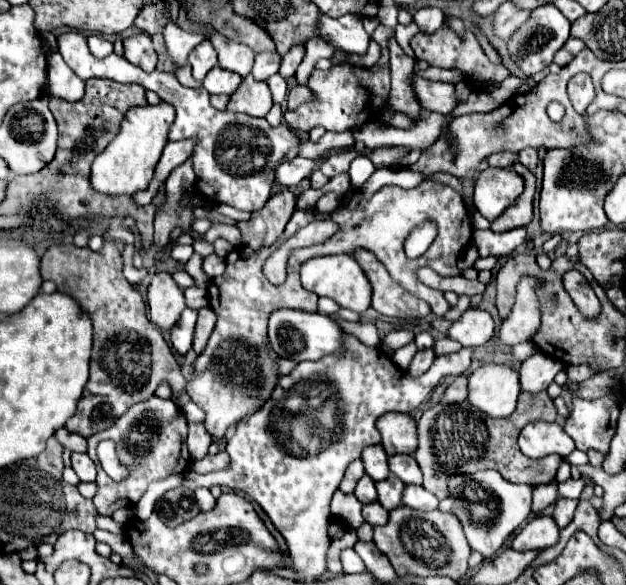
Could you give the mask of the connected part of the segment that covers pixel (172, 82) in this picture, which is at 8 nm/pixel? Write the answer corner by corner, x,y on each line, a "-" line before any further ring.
69,31
61,35
59,39
59,53
63,55
65,63
83,79
111,79
117,83
137,83
145,89
155,91
163,101
171,103
177,111
177,117
169,129
169,139
195,139
195,151
193,151
193,169
197,175
197,181
203,181
211,187
215,203
225,203
243,211
259,211
269,195
271,185
275,183
275,171
283,161
295,159
299,155
299,135
289,125
271,127
267,119
255,119
241,113
231,111
217,111
209,103
209,93
199,89
183,87
173,73
161,73
161,71
143,71
135,65
131,65
125,57
109,55
103,59
93,57
93,53
87,47
87,37
75,31

